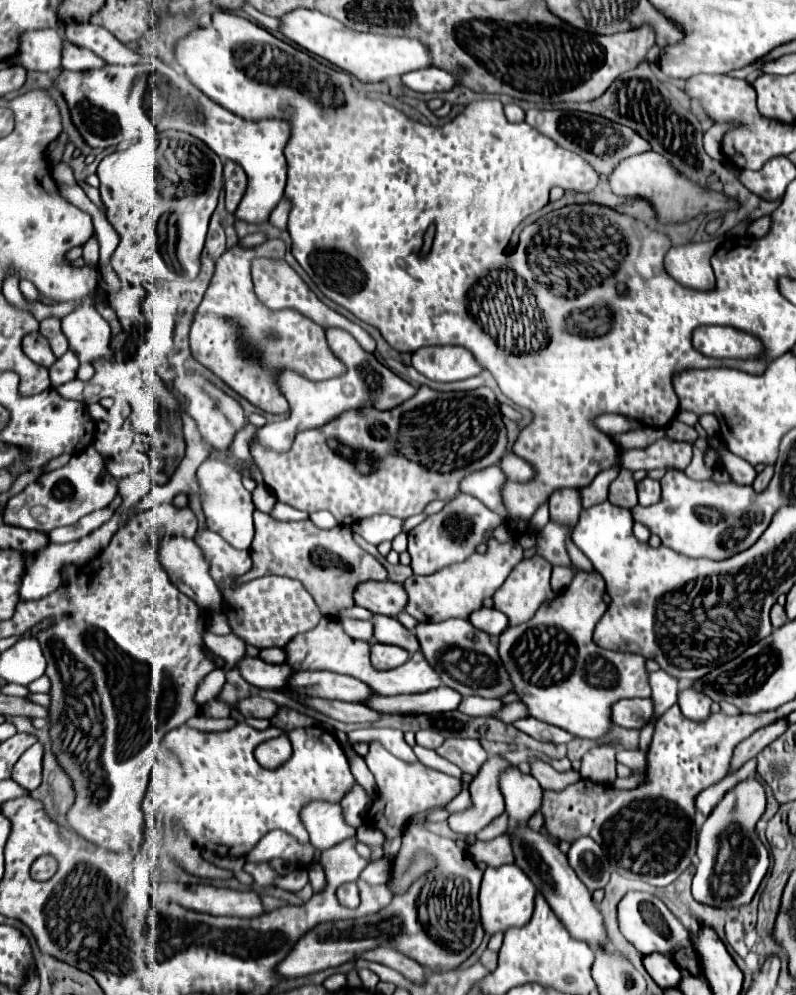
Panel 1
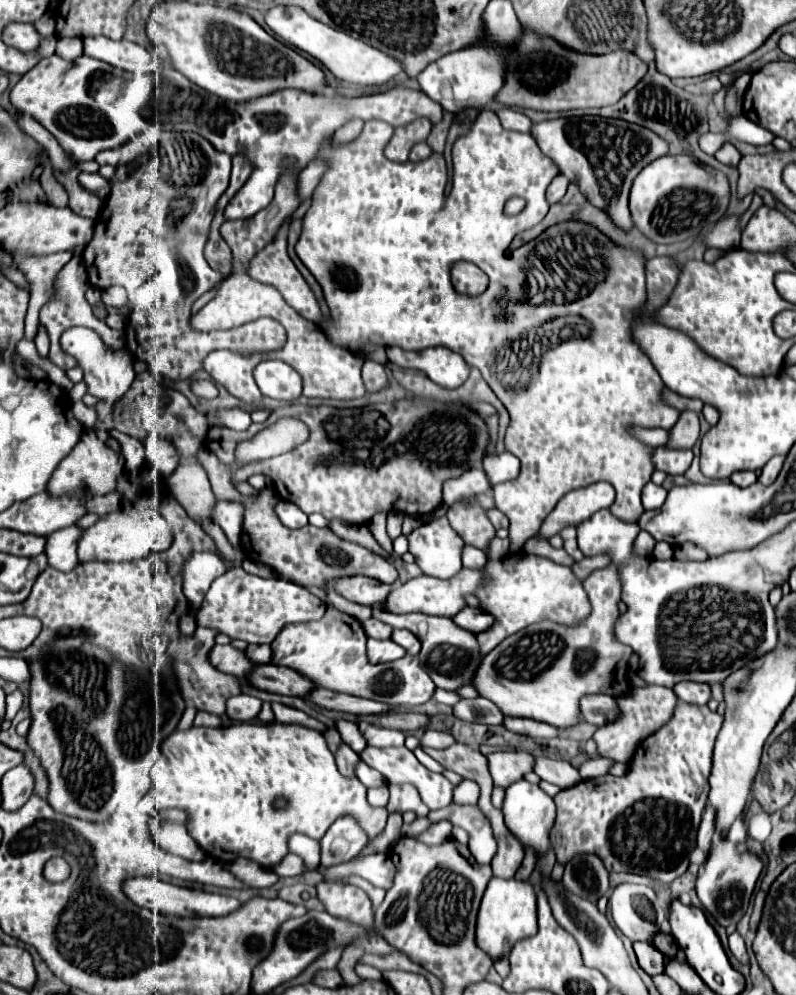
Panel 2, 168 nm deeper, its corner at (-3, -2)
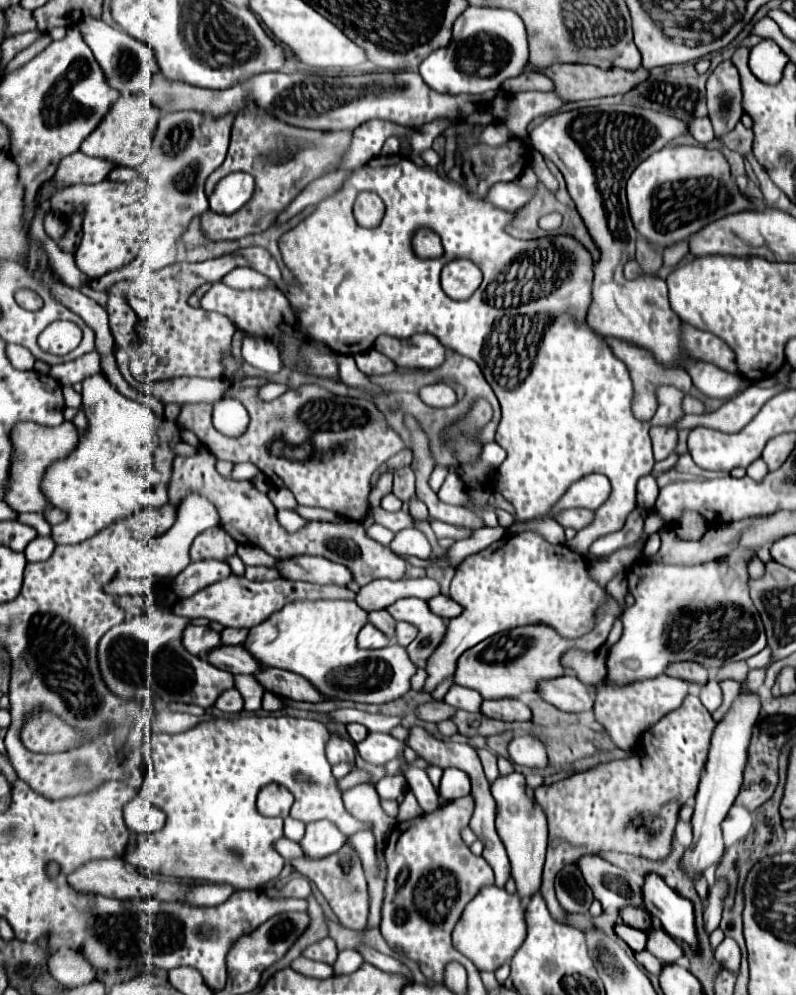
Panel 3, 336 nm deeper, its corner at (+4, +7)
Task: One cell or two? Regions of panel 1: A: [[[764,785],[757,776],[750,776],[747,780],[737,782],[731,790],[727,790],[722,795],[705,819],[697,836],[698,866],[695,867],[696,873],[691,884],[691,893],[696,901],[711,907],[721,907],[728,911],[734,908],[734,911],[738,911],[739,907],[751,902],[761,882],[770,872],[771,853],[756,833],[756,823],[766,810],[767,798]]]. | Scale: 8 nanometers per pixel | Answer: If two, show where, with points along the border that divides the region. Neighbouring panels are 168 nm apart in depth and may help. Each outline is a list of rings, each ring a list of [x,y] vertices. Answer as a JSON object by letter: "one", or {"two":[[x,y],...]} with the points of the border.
{"A":"one"}

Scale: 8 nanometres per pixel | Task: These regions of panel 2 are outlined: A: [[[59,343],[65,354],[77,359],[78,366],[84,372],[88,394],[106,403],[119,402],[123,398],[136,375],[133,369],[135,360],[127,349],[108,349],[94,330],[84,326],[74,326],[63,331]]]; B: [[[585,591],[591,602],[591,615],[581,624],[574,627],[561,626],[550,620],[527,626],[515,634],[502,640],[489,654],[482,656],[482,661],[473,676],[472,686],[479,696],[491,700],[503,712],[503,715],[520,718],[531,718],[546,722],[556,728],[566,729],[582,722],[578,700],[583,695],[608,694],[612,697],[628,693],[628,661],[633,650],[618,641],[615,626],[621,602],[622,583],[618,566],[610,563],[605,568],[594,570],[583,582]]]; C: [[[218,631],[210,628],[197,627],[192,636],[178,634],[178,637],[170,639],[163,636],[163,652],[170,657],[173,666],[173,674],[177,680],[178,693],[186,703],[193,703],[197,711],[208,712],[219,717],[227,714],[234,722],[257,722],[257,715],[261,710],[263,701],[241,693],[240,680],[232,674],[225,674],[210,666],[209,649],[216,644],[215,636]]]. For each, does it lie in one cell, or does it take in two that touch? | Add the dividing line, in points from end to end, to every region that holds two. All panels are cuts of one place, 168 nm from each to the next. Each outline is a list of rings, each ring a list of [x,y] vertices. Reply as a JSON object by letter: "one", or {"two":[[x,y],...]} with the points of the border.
{"A":"one","B":"one","C":{"two":[[242,693],[232,695],[226,700],[226,712]]}}

